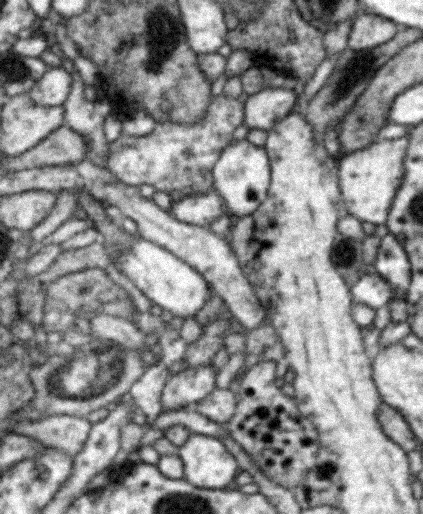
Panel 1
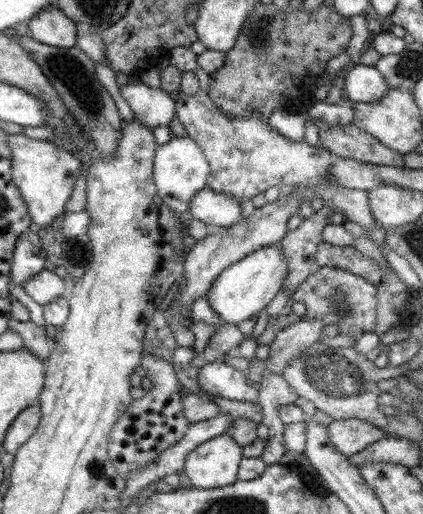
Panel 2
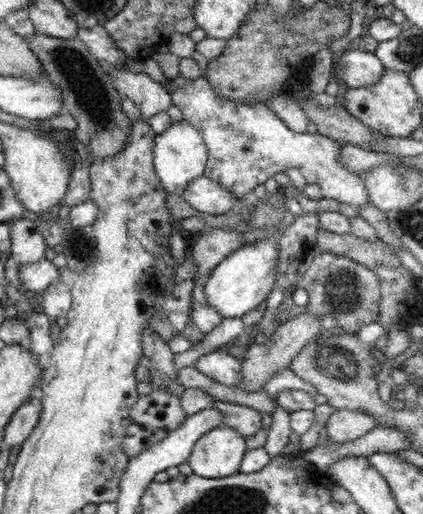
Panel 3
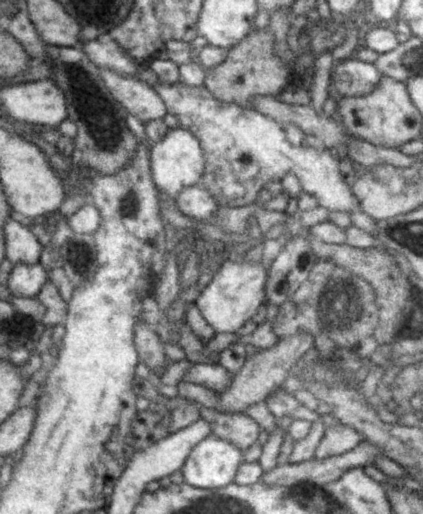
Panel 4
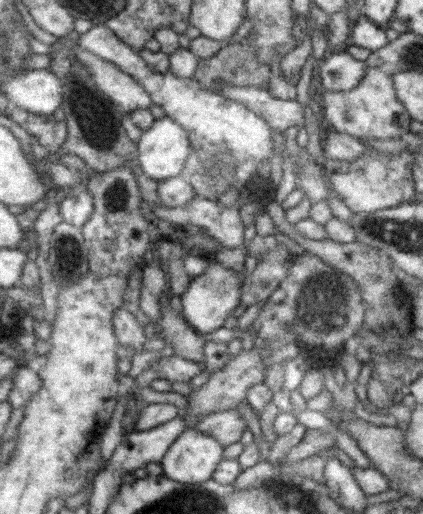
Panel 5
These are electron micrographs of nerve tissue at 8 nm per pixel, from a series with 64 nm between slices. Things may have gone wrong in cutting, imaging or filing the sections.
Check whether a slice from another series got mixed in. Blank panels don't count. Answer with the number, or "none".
none

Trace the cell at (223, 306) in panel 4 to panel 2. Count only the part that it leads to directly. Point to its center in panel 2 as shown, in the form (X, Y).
(239, 292)

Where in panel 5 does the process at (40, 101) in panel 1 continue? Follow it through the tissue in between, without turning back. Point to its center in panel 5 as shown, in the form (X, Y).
(339, 72)

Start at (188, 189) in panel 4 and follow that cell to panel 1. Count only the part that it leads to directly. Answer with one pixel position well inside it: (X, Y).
(203, 210)

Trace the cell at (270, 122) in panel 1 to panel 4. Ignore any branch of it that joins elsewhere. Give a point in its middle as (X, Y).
(136, 97)

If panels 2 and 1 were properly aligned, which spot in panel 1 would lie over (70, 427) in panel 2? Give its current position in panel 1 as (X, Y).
(352, 427)

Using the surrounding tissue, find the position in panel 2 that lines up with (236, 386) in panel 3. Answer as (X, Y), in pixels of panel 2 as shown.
(232, 396)

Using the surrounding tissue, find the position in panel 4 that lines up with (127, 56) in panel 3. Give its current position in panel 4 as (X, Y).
(128, 65)

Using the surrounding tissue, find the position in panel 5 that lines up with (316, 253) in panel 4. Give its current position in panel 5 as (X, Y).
(302, 250)

